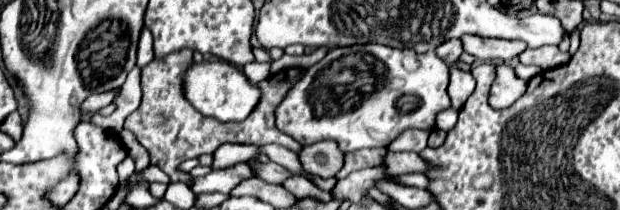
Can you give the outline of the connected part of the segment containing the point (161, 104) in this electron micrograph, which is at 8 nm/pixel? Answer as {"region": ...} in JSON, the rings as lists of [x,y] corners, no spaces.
{"region":[[[180,51],[170,53],[168,57],[160,61],[152,61],[142,71],[142,103],[140,107],[126,117],[124,127],[130,129],[142,147],[150,153],[150,163],[160,167],[169,177],[171,182],[184,181],[190,185],[192,177],[188,173],[178,171],[176,167],[192,157],[200,157],[202,153],[214,153],[222,143],[252,143],[252,145],[268,145],[276,143],[282,145],[294,153],[300,153],[302,147],[298,141],[294,141],[290,135],[282,133],[276,127],[276,107],[286,97],[286,93],[292,89],[292,85],[298,81],[298,73],[304,73],[304,69],[298,71],[298,67],[282,69],[280,73],[274,73],[272,77],[260,81],[260,89],[264,91],[264,97],[260,99],[260,105],[256,107],[256,113],[252,117],[246,117],[240,123],[220,123],[212,117],[204,117],[196,109],[192,109],[190,101],[184,95],[184,73],[194,65],[192,51]]]}

